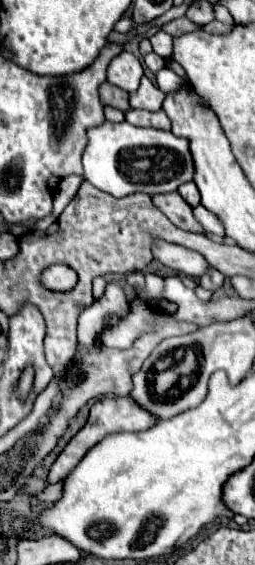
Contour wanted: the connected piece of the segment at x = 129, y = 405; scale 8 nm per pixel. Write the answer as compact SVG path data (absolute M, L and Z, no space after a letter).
M103 397L99 401L93 403L91 407L91 415L89 415L89 421L85 423L85 427L67 443L67 447L61 451L61 455L55 459L55 463L51 465L51 471L49 471L49 477L47 477L47 483L49 485L55 485L57 481L65 479L71 469L85 457L85 453L89 449L93 449L101 439L105 439L107 435L113 435L113 433L137 433L137 431L145 431L149 427L153 427L157 421L153 421L153 417L149 417L149 413L145 413L139 405L133 405L133 399L131 397Z

